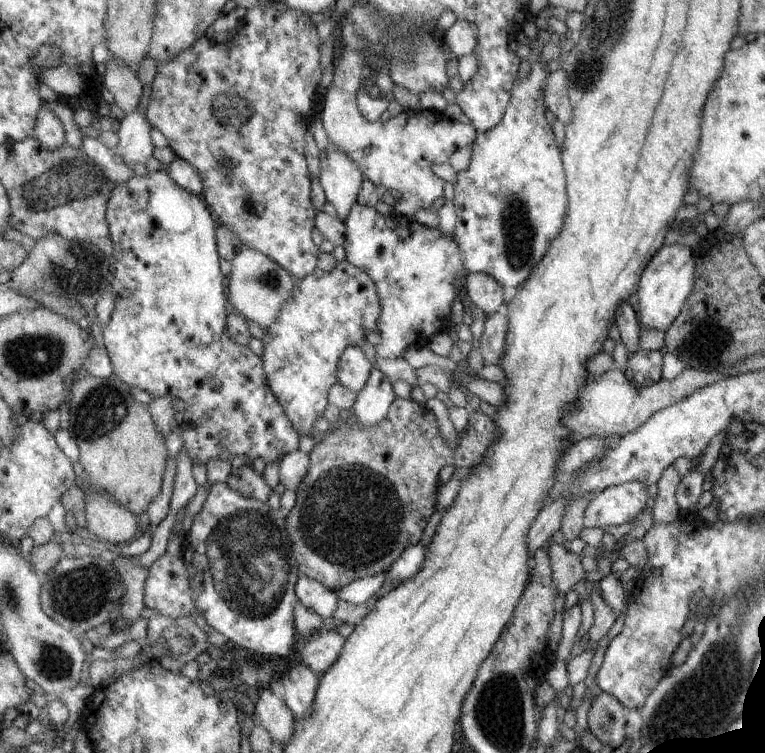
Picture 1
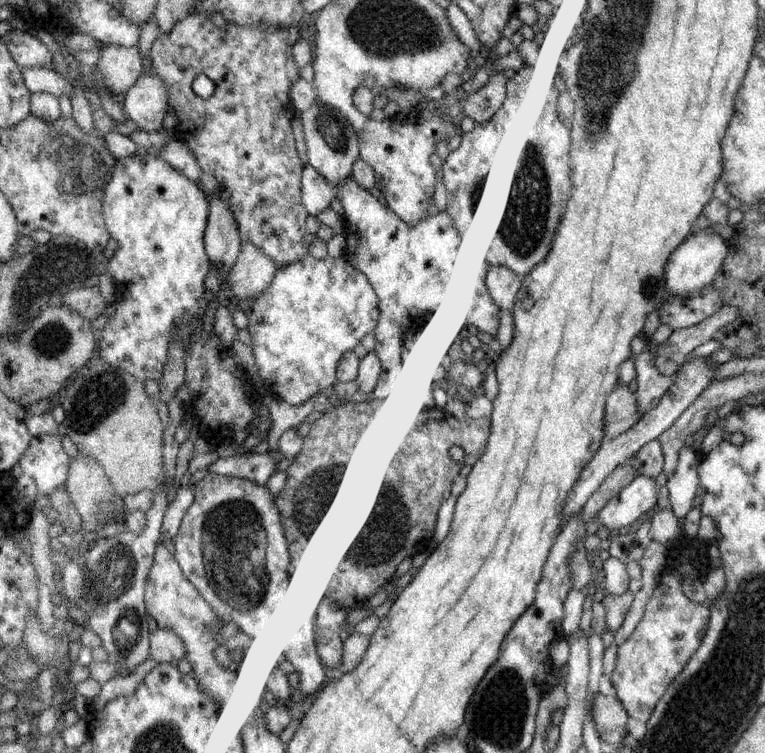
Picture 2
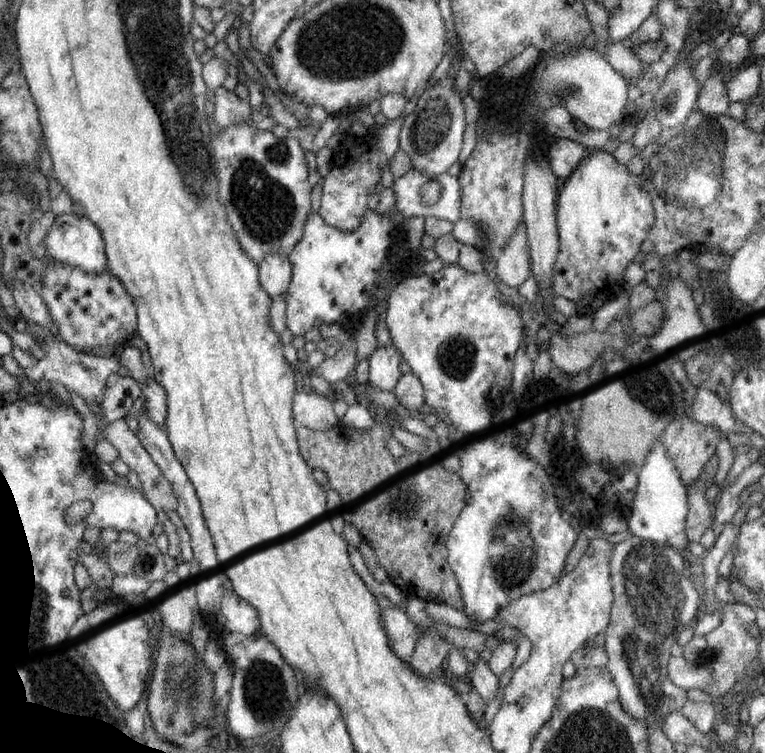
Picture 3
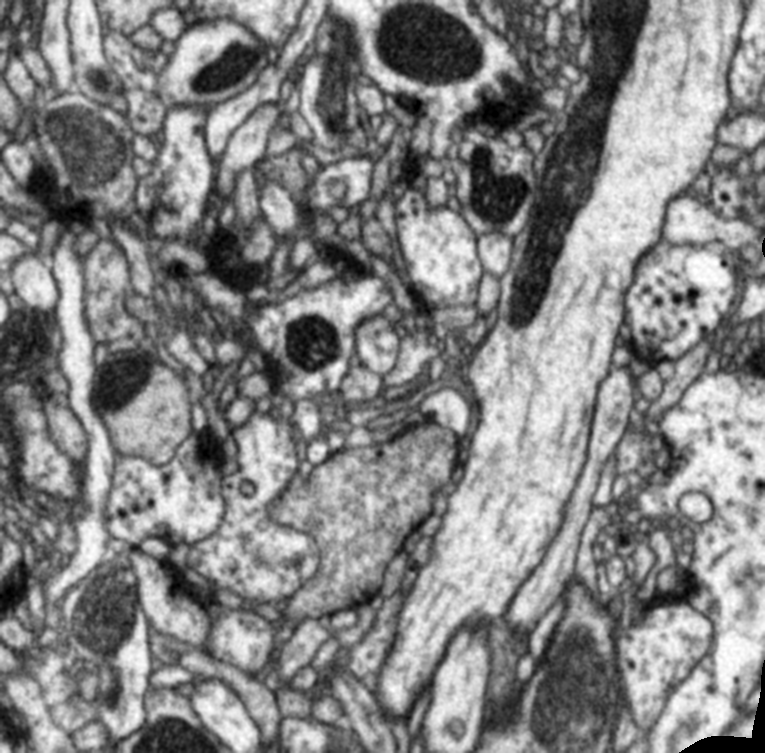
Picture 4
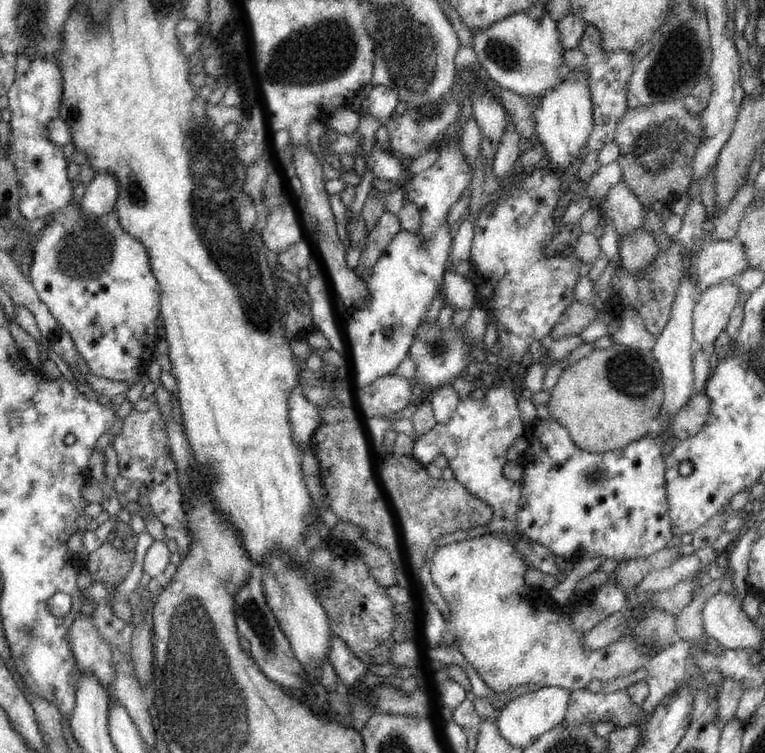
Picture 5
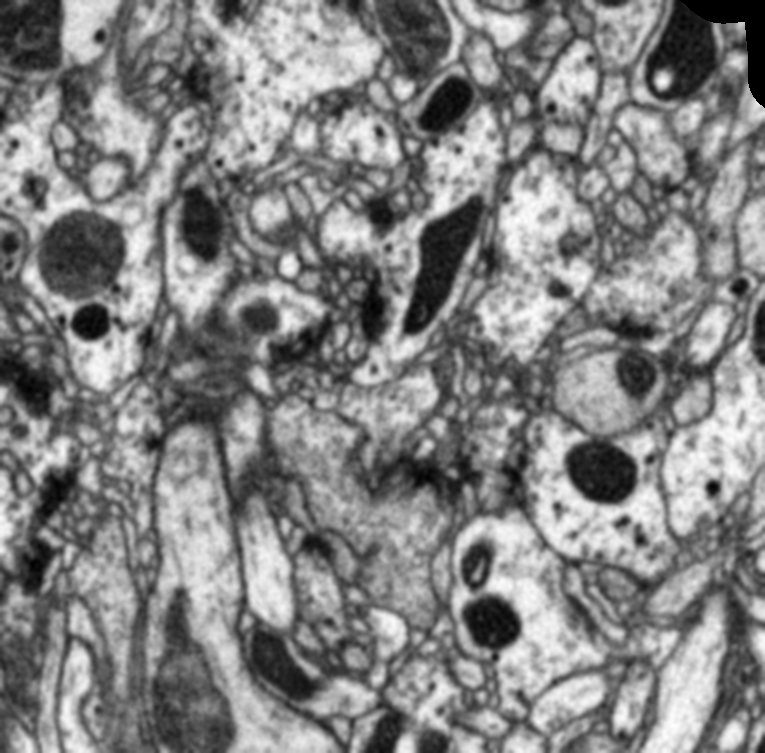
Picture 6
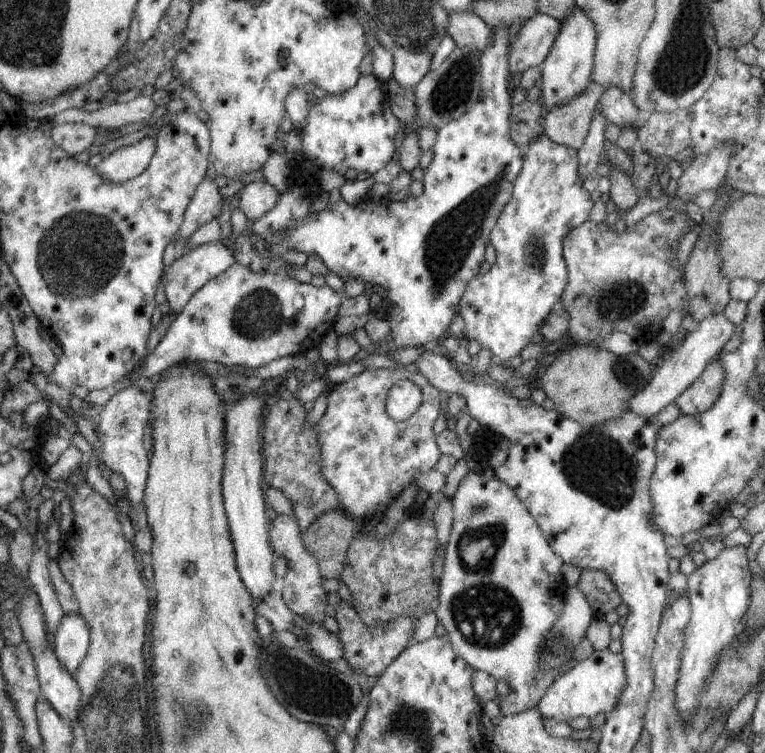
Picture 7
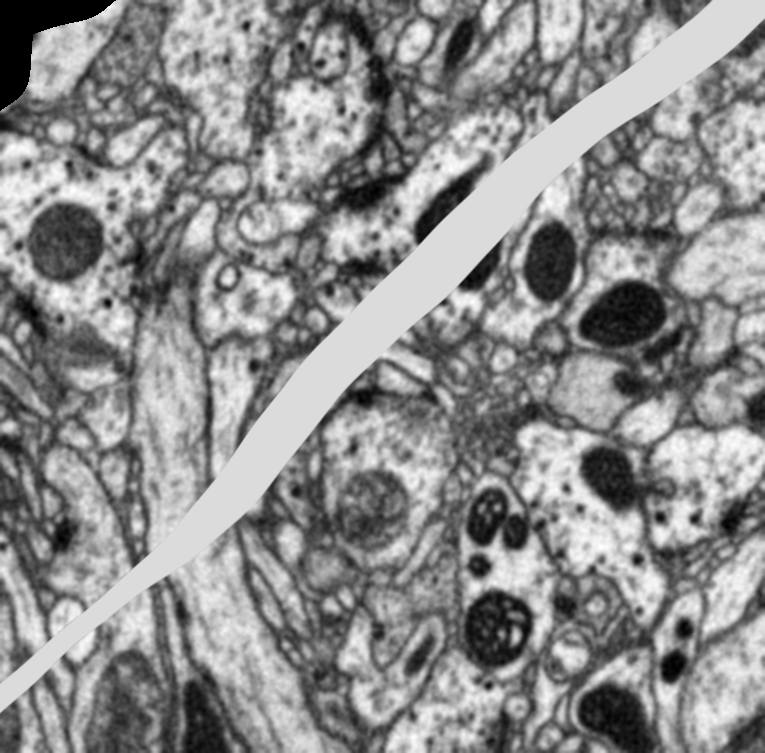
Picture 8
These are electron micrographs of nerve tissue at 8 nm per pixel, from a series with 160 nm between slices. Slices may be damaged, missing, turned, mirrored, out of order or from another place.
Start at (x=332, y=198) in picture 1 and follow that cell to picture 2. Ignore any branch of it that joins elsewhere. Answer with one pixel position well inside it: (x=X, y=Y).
(x=332, y=144)

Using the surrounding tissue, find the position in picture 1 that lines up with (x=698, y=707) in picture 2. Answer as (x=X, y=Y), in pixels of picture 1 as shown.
(x=686, y=701)

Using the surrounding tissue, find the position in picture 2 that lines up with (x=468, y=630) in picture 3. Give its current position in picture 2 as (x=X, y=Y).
(x=304, y=648)

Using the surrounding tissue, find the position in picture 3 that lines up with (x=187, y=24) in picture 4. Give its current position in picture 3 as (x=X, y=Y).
(x=580, y=30)

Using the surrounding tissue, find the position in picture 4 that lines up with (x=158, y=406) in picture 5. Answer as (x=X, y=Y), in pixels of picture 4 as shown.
(x=614, y=408)

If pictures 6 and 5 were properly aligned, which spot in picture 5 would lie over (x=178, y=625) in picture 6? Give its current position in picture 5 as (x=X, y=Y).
(x=188, y=622)

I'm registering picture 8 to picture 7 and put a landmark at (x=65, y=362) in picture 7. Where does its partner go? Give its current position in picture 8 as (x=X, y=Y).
(x=57, y=353)

